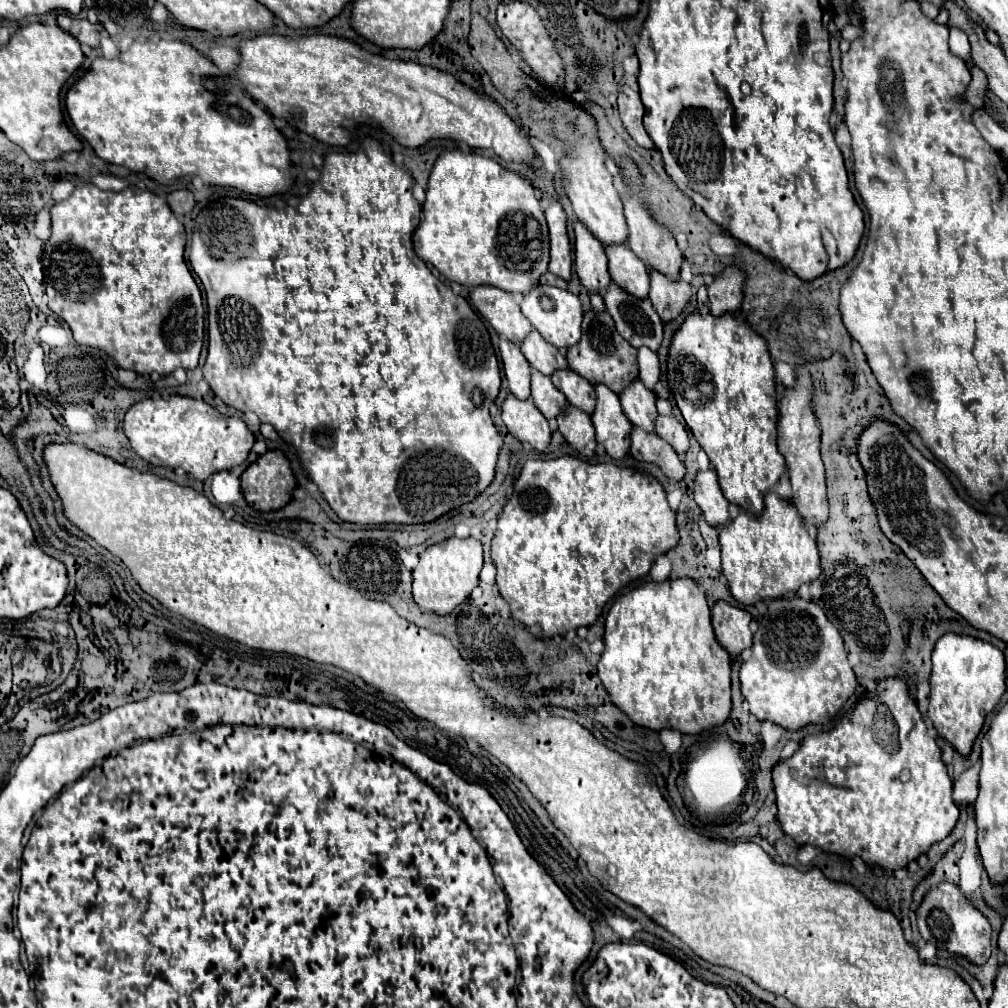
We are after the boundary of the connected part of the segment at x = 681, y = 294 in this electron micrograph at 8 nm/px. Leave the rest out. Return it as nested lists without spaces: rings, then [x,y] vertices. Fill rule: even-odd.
[[[650,270],[648,298],[654,304],[658,316],[664,322],[668,322],[668,320],[674,320],[684,310],[684,306],[692,298],[692,292],[690,292],[690,284],[686,280],[682,280],[682,278],[670,280],[662,272]]]

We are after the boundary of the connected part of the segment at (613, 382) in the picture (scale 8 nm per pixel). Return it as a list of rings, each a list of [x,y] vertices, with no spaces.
[[[590,310],[584,314],[582,322],[582,338],[578,344],[568,348],[568,364],[574,372],[584,376],[592,384],[606,384],[610,390],[620,394],[636,376],[638,376],[638,364],[636,364],[636,348],[632,348],[614,328],[612,316],[604,312]]]

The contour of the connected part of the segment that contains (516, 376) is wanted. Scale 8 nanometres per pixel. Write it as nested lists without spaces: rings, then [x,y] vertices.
[[[500,338],[500,356],[504,364],[504,374],[510,384],[510,392],[520,398],[528,400],[530,398],[530,364],[520,352],[516,344],[512,344],[508,338]]]

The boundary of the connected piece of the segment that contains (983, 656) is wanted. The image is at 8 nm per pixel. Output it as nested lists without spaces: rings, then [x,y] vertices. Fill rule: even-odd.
[[[954,632],[944,634],[936,642],[932,652],[928,718],[938,734],[944,736],[960,754],[970,754],[986,714],[994,710],[1006,690],[1004,680],[1004,654],[994,644]]]

